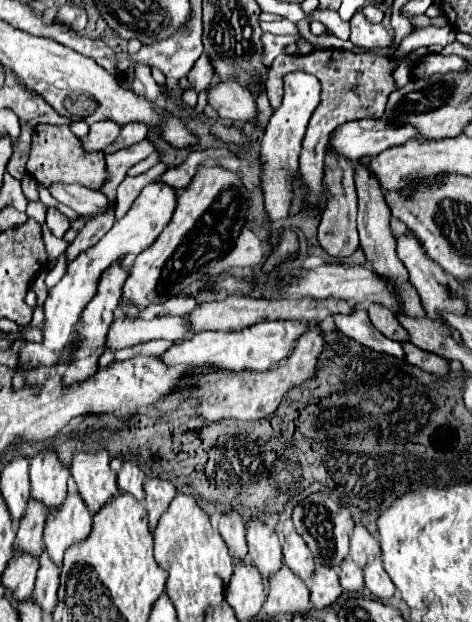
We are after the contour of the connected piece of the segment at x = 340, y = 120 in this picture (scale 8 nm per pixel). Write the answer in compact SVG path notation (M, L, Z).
M323 49L323 51L313 51L309 55L295 55L289 57L285 53L277 55L267 71L267 96L273 109L281 105L283 98L283 78L289 71L305 71L315 75L321 81L321 103L315 109L305 139L303 139L303 149L299 155L299 171L303 177L303 183L309 191L309 201L315 203L319 193L321 193L321 181L323 181L323 159L325 159L325 147L331 131L335 127L357 121L357 119L367 119L367 117L381 117L385 107L387 107L387 95L391 91L397 91L399 87L395 85L393 73L397 69L397 63L389 57L375 55L375 53L351 53L351 51L341 51L341 49Z

